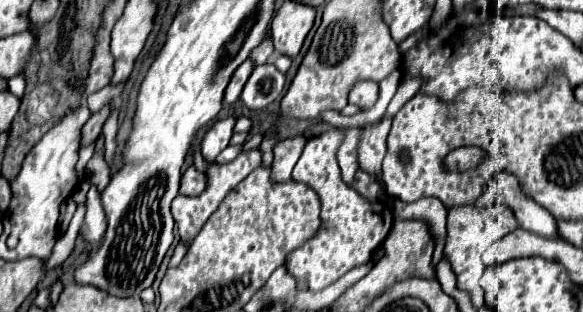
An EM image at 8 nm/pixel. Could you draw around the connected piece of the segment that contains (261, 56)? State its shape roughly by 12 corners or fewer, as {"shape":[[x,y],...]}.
{"shape":[[268,31],[260,47],[252,49],[254,65],[268,63],[274,53],[272,35]]}

